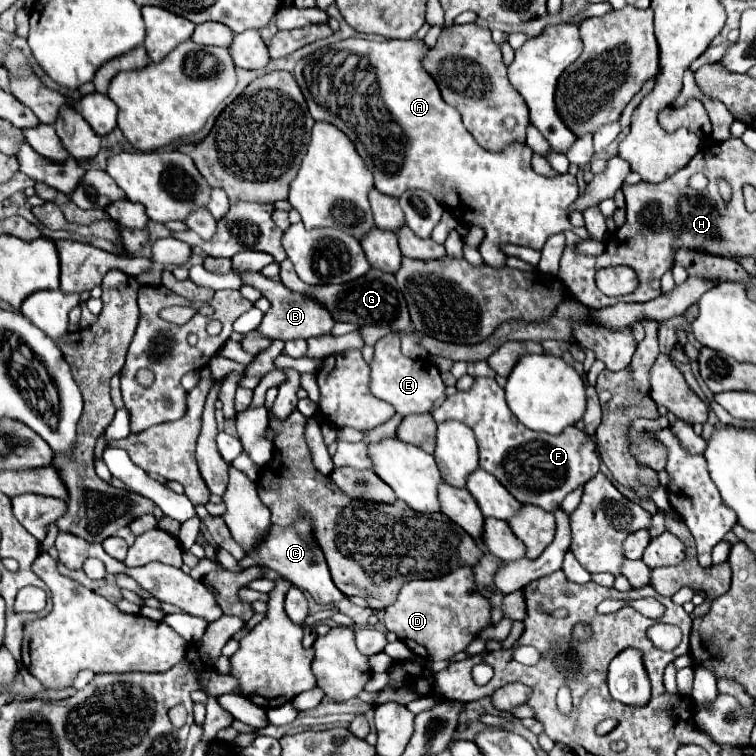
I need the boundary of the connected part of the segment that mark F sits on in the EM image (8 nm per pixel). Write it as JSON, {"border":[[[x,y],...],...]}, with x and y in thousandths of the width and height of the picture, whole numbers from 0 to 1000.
{"border":[[[631,499],[623,515],[604,517],[599,525],[591,525],[578,541],[573,541],[570,549],[578,560],[589,554],[607,554],[620,562],[631,578],[634,618],[655,628],[660,639],[689,665],[734,676],[750,652],[792,626],[792,599],[787,586],[779,583],[771,570],[750,565],[739,575],[726,575],[697,567],[676,546],[668,533],[668,517],[649,499]]]}

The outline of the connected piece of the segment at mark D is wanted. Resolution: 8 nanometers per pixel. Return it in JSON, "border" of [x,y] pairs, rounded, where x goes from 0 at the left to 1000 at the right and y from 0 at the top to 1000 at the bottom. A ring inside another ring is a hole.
{"border":[[[604,750],[594,761],[578,766],[549,766],[530,776],[525,800],[509,806],[509,829],[522,837],[549,866],[565,874],[591,874],[628,845],[628,840],[649,827],[644,795],[628,779],[623,750]]]}

